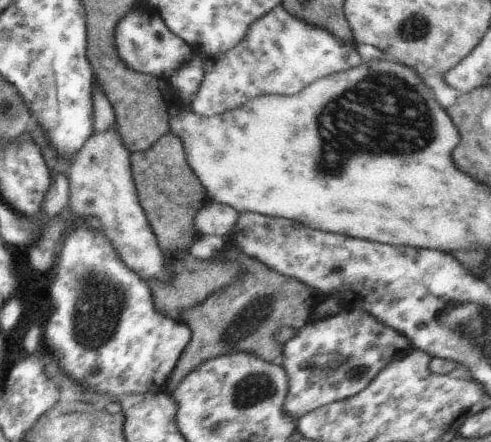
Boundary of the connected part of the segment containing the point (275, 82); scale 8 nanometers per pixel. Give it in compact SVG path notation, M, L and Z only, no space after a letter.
M278 5L254 22L249 28L248 35L236 47L232 47L221 55L205 56L203 60L205 76L201 80L200 90L191 100L190 110L200 116L210 118L233 111L262 92L293 95L315 80L360 67L362 60L357 45L352 41L344 42L327 29L294 17L282 5Z

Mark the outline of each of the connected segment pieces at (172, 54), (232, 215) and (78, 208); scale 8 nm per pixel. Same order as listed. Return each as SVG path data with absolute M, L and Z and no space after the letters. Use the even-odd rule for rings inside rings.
M146 5L132 8L122 17L116 26L113 38L116 40L117 53L121 61L133 71L143 75L152 75L164 80L180 71L193 56L195 48L182 37L176 36L166 26L162 17L154 14Z
M210 201L194 219L195 230L200 234L216 234L224 236L230 234L235 227L239 214L231 206Z
M120 127L92 135L75 154L69 172L69 208L88 218L97 217L105 235L112 241L118 258L132 271L147 279L154 277L169 283L174 274L158 247L152 227L140 207L137 187L132 180L130 155Z

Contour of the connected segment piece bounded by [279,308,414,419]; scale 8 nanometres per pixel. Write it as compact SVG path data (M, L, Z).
M343 308L334 316L316 317L284 344L284 357L279 363L286 369L290 388L283 411L298 419L314 409L349 399L364 391L389 364L404 359L413 349L405 334L358 308Z

